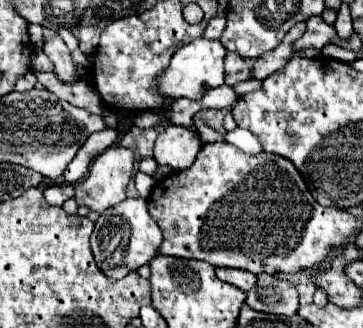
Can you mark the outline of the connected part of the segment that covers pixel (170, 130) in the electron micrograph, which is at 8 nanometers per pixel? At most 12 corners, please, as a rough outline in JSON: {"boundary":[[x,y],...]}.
{"boundary":[[167,125],[155,141],[155,161],[189,169],[201,151],[195,131]]}

